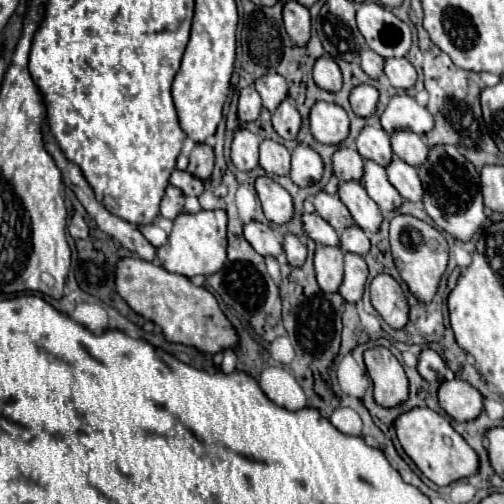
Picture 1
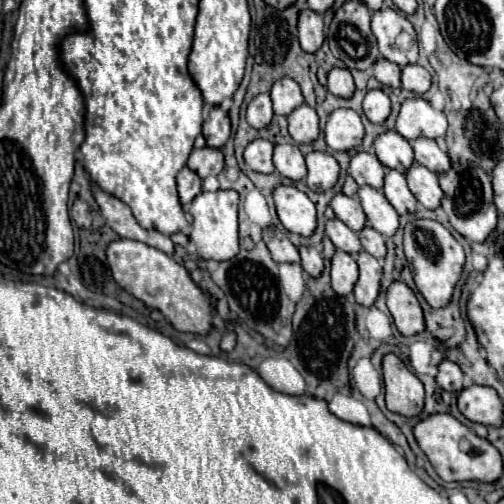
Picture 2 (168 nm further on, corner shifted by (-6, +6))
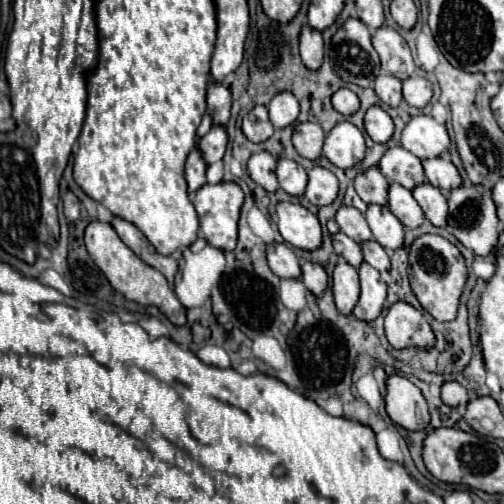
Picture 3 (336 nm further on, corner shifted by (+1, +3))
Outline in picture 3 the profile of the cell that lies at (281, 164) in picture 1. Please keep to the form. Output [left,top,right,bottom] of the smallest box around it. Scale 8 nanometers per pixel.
[277,159,307,195]

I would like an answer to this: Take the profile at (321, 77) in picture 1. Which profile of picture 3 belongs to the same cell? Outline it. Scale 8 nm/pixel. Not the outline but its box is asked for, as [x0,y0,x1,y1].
[331,87,359,115]

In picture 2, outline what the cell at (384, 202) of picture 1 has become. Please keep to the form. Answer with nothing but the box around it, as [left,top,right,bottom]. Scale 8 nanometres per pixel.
[384,170,416,214]

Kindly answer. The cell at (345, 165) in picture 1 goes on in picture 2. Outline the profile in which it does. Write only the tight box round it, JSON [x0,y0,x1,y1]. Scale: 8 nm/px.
[350,152,386,190]

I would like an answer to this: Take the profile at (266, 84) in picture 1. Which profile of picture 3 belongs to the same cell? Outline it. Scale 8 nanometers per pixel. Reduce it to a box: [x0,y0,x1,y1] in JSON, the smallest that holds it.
[269,91,299,129]

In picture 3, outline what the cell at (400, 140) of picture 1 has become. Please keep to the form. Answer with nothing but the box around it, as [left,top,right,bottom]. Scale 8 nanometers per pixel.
[423,157,461,189]

